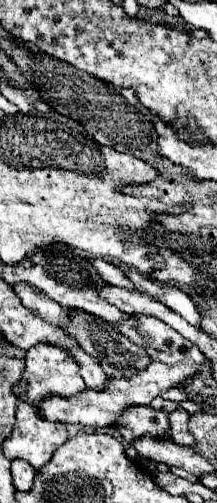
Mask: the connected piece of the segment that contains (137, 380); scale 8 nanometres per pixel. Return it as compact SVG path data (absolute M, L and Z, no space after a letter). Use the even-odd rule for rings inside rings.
M149 363L147 369L137 371L131 377L123 377L123 379L111 379L111 383L107 383L101 389L85 389L77 395L71 397L59 397L59 395L47 395L41 403L37 403L37 411L43 419L47 421L59 421L59 423L79 423L79 425L91 425L97 429L105 429L105 427L113 427L113 423L119 419L121 411L125 411L125 407L131 405L149 405L153 401L153 397L157 397L161 391L167 391L171 387L177 387L179 383L183 383L185 379L193 377L199 371L201 365L193 367L189 363L179 363L179 365L165 365L165 363Z

